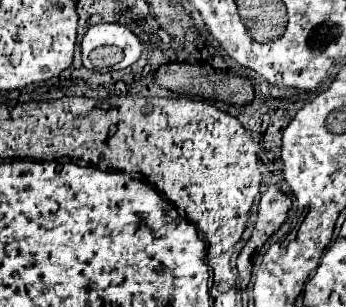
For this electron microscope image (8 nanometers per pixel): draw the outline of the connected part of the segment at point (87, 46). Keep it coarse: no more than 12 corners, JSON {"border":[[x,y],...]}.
{"border":[[120,23],[92,25],[82,39],[82,61],[102,45],[126,51],[126,67],[142,55],[142,43]]}

